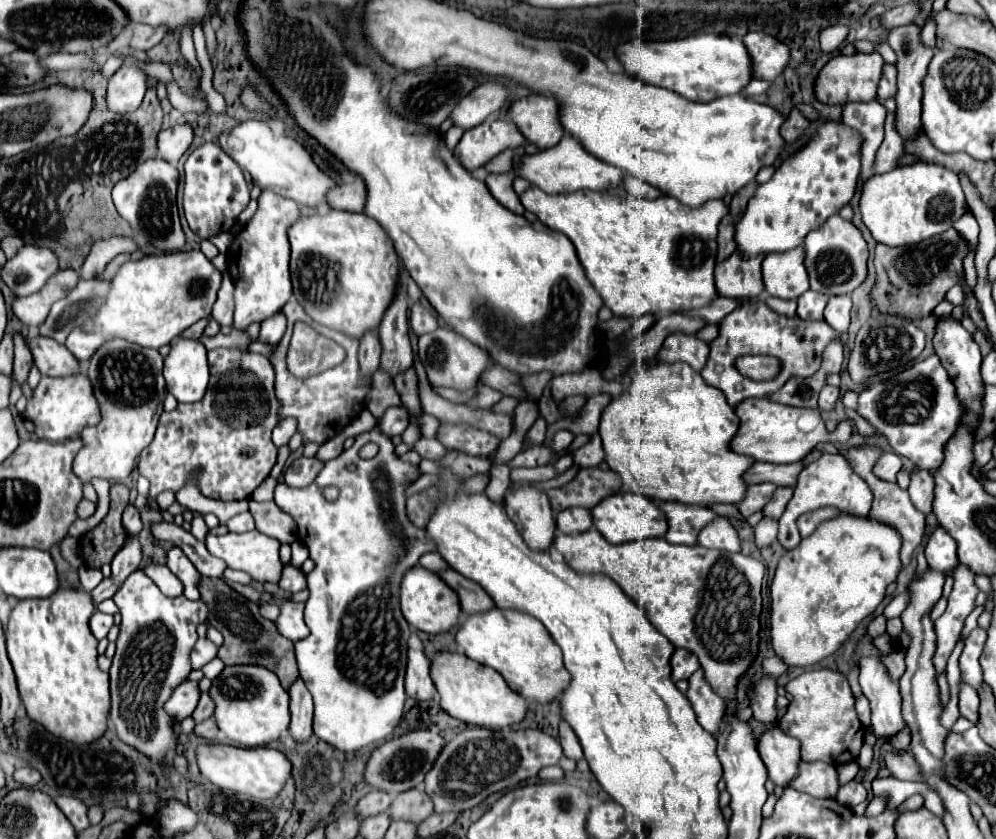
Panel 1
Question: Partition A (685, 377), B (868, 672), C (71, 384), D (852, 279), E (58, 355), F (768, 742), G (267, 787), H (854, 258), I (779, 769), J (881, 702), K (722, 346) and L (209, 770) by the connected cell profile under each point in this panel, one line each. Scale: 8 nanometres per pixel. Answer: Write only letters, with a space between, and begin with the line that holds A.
A
B J
C
D H
E
F I
G L
K

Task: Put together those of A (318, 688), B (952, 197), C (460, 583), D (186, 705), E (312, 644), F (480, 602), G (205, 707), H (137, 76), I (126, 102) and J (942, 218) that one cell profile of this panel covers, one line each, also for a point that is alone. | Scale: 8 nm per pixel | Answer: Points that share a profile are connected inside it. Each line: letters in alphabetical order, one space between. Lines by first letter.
A E
B J
C F
D
G
H I

